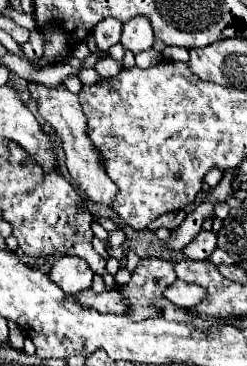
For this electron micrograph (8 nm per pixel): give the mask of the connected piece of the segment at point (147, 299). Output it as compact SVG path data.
M142 256L140 264L136 266L136 270L132 272L132 278L128 284L118 286L118 290L124 294L126 302L128 302L128 314L134 322L140 322L144 318L166 318L166 320L186 320L188 314L192 314L190 310L180 310L176 306L172 306L162 292L176 280L176 272L174 272L174 264L170 260L158 258L158 256Z

